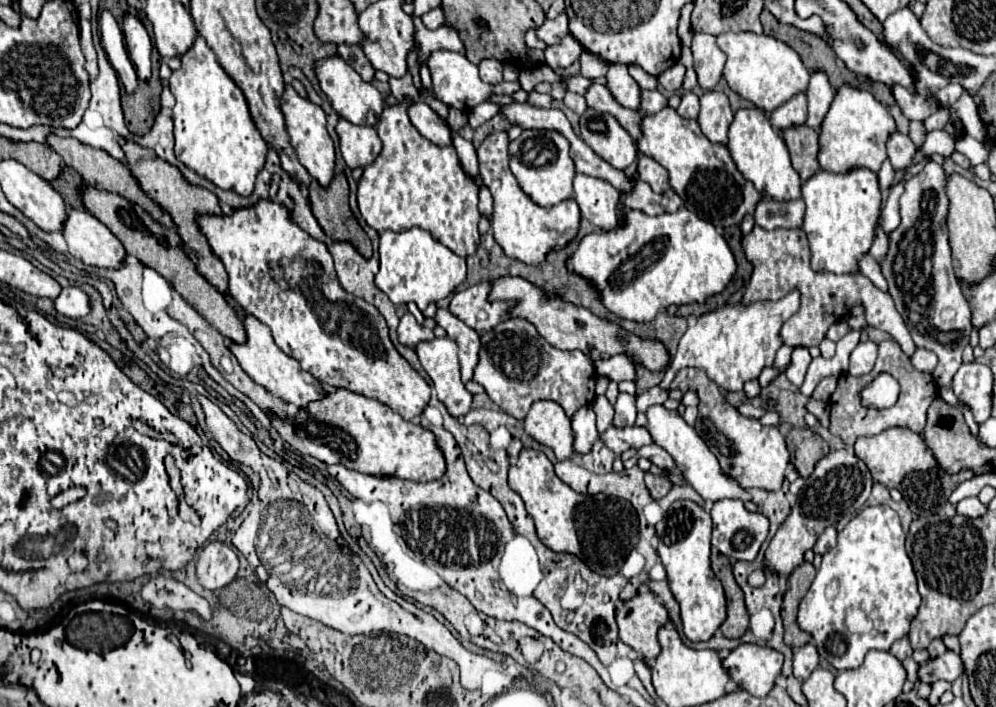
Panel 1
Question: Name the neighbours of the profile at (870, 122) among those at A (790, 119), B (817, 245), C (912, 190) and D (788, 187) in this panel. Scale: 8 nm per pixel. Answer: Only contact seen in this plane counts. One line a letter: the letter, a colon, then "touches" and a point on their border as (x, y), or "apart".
A: apart
B: touches (849, 170)
C: apart
D: apart

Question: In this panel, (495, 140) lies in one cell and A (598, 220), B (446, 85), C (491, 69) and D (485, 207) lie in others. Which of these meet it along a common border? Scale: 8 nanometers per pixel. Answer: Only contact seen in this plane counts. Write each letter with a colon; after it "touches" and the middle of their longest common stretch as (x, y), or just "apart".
A: touches (578, 206)
B: apart
C: apart
D: touches (492, 200)

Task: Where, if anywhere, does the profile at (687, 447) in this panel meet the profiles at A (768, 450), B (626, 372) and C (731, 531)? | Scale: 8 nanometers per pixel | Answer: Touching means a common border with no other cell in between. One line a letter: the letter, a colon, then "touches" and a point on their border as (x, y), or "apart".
A: touches (717, 460)
B: apart
C: touches (738, 498)

